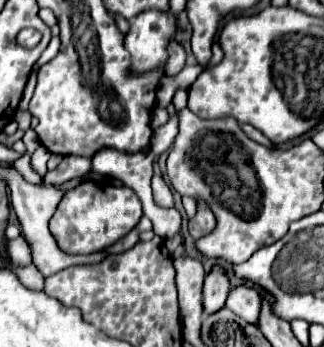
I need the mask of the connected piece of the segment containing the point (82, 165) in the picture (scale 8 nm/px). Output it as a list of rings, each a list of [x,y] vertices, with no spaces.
[[[68,155],[60,161],[60,165],[54,171],[48,171],[44,181],[46,183],[64,183],[72,177],[80,177],[92,171],[92,159],[82,159],[76,155]]]

